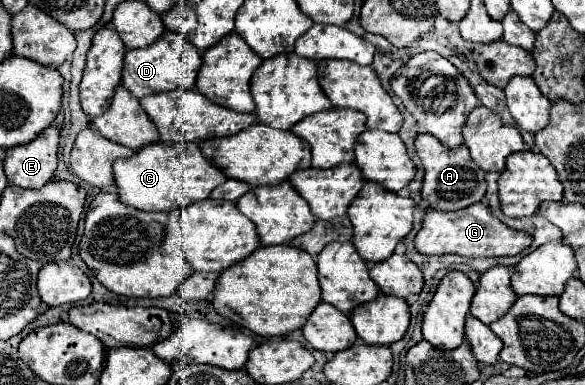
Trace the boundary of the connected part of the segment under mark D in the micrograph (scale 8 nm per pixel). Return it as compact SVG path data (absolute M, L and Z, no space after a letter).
M165 31L163 37L155 41L155 45L127 51L123 67L123 87L131 91L135 97L145 97L151 93L175 91L175 89L193 89L199 67L201 67L199 49L195 49L195 45L191 45L179 33Z

